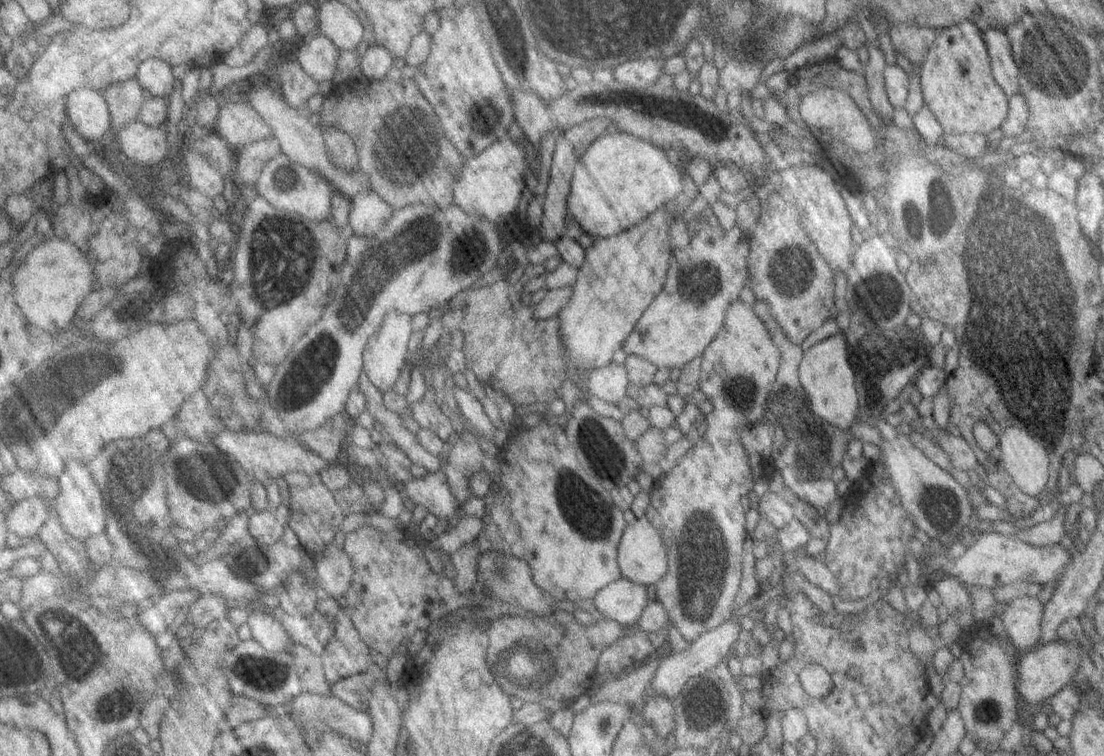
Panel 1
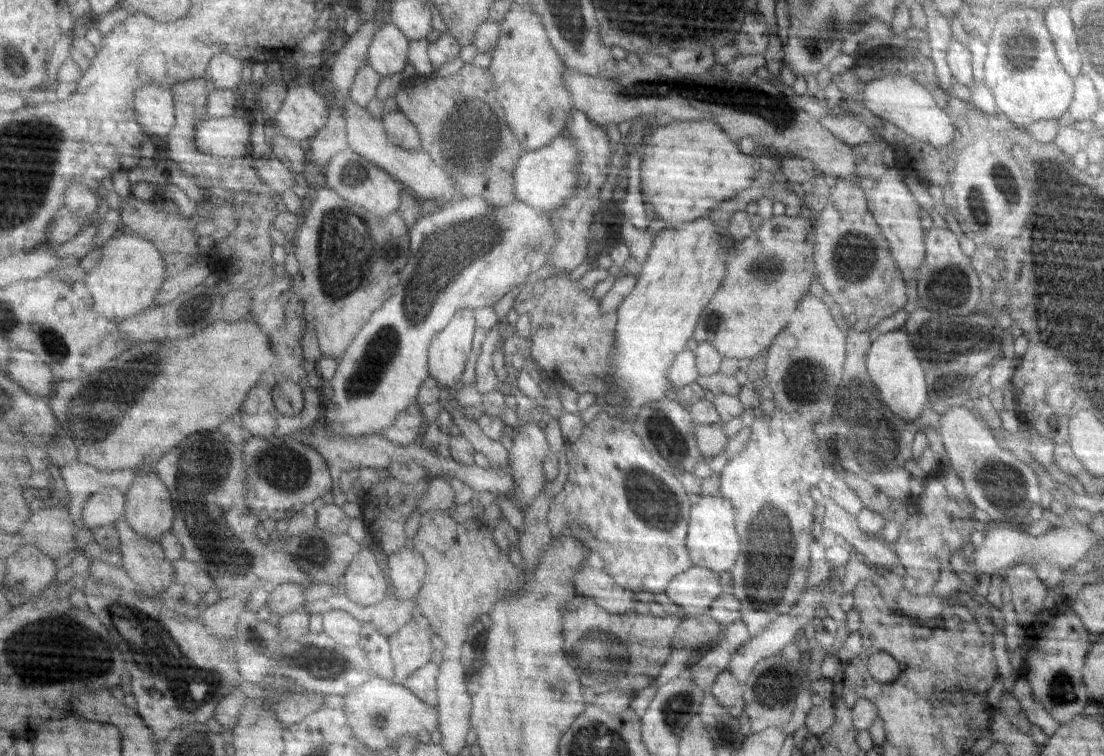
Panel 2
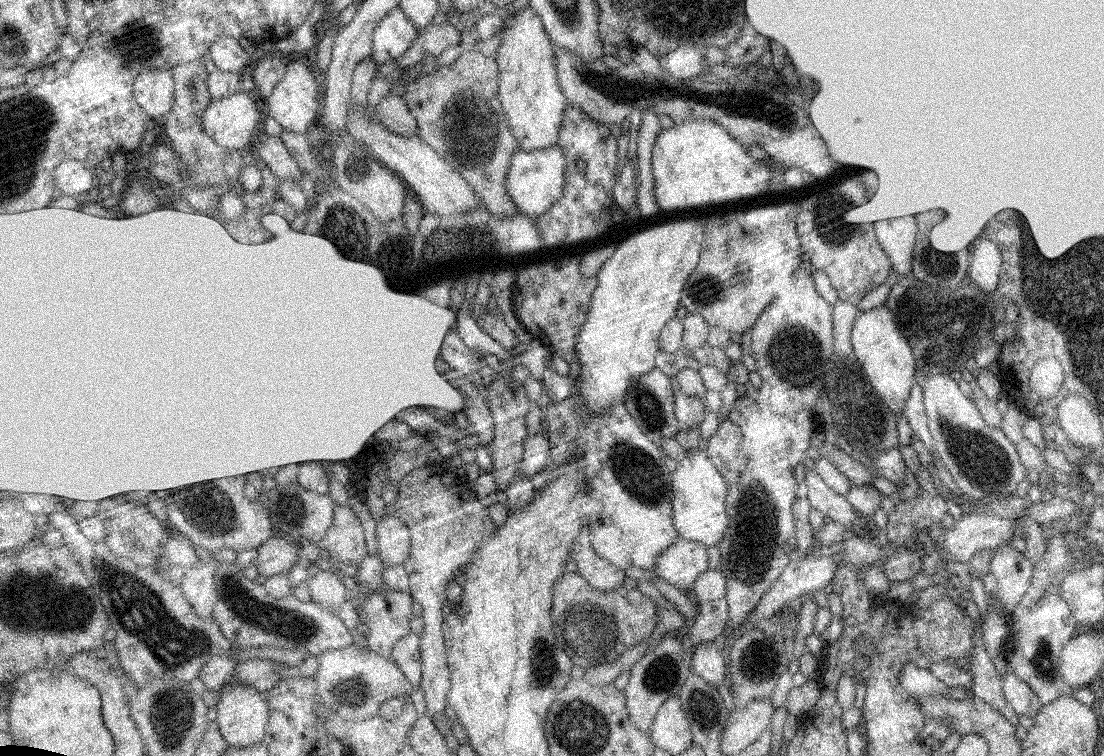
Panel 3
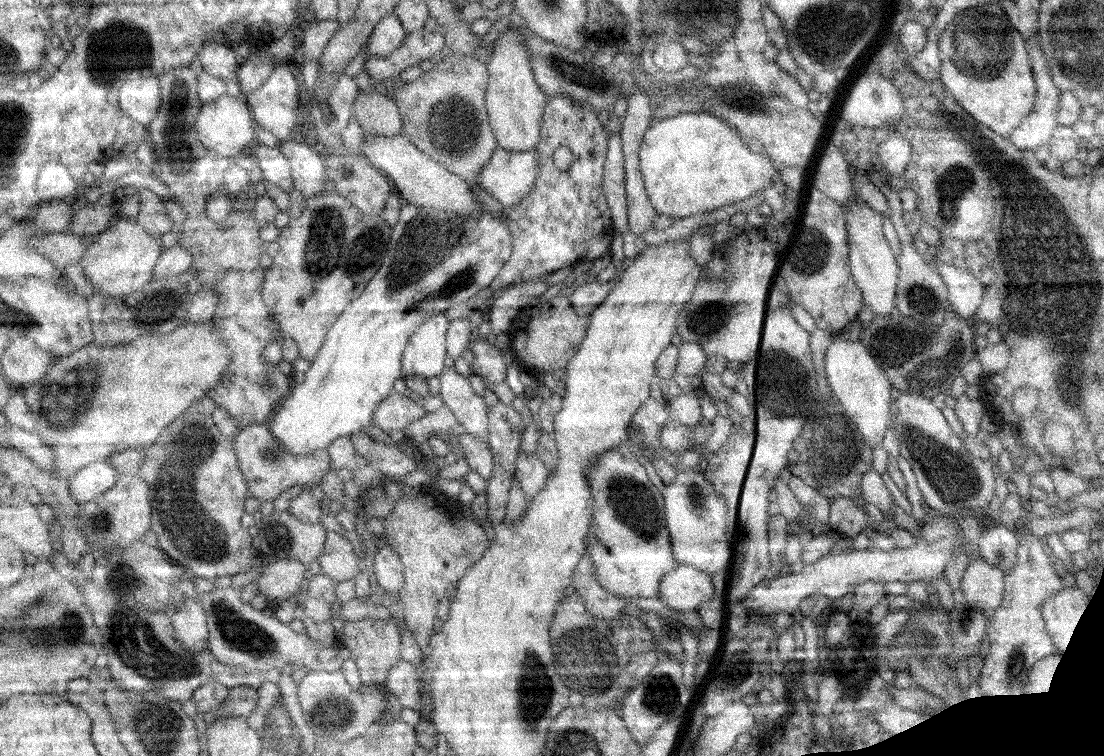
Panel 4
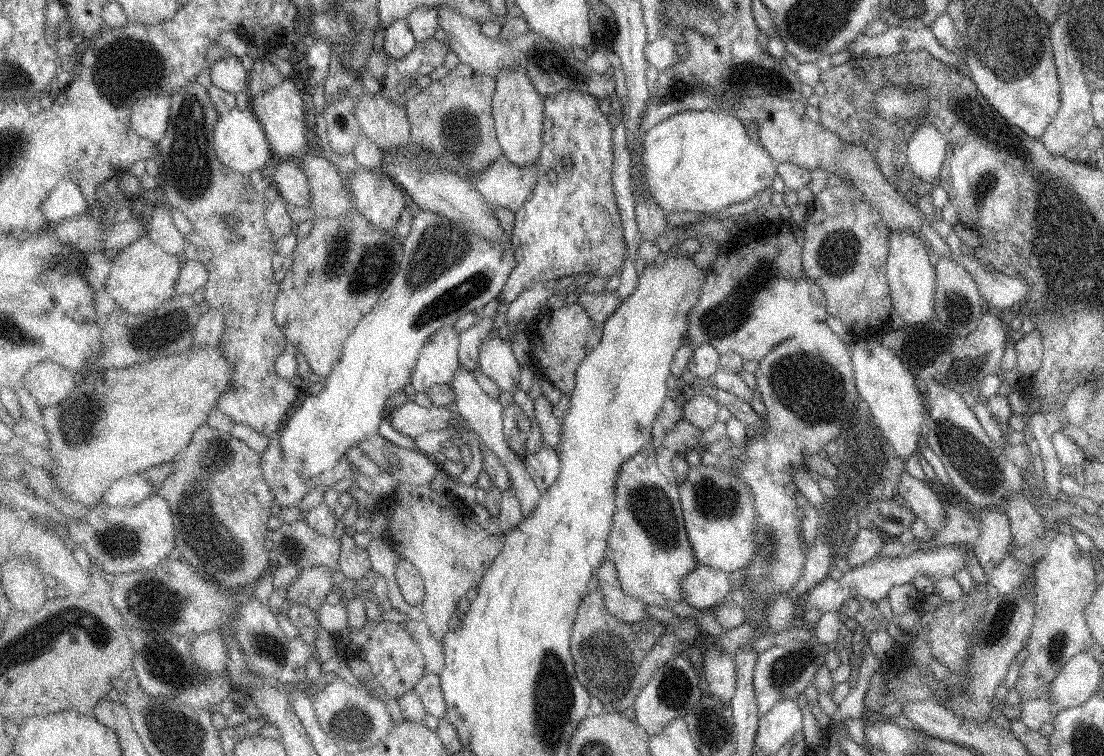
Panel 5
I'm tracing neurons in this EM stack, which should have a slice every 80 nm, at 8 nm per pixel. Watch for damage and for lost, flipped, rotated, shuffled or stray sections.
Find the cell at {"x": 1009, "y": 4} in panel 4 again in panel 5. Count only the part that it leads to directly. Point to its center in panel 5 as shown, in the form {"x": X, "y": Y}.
{"x": 1046, "y": 0}

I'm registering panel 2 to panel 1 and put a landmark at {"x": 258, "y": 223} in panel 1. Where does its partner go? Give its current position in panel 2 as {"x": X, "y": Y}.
{"x": 326, "y": 215}

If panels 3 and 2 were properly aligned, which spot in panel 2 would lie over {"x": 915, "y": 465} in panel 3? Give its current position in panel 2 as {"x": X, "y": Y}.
{"x": 927, "y": 485}

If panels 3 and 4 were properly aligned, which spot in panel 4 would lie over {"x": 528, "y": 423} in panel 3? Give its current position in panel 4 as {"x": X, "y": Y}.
{"x": 527, "y": 454}

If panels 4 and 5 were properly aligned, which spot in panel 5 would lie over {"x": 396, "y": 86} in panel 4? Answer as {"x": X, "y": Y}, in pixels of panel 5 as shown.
{"x": 406, "y": 95}

